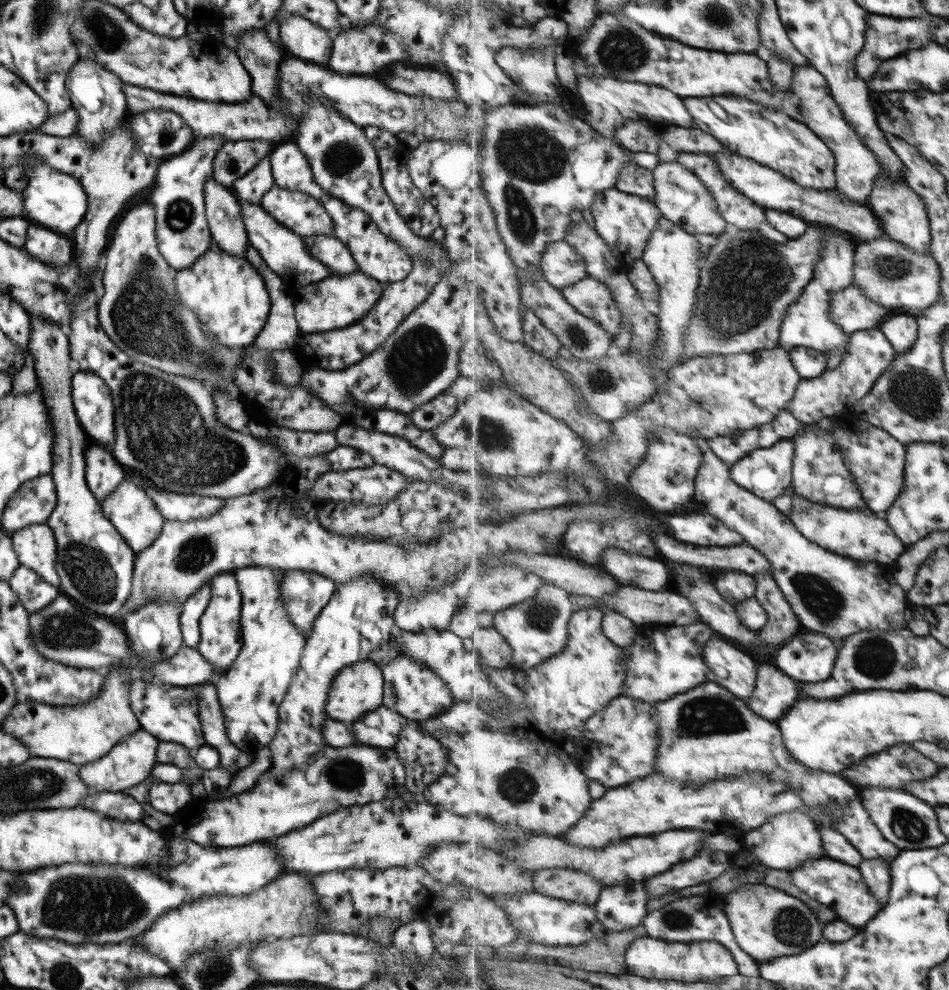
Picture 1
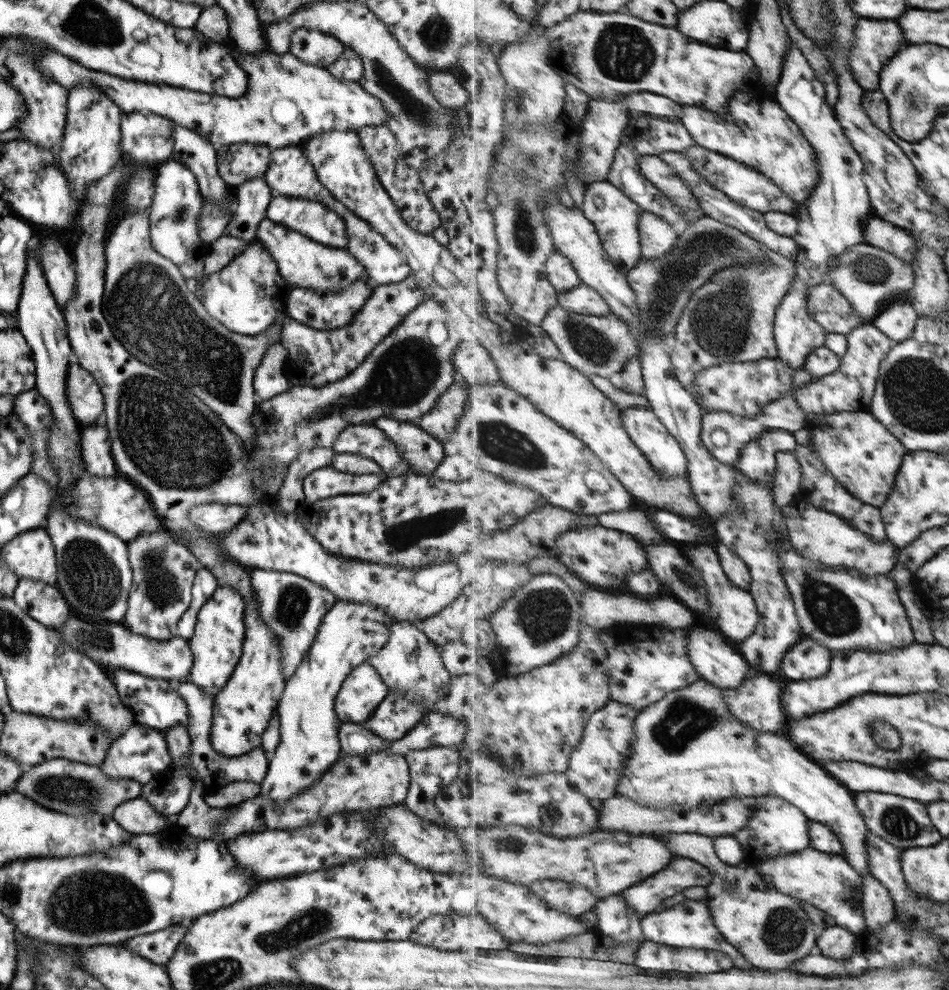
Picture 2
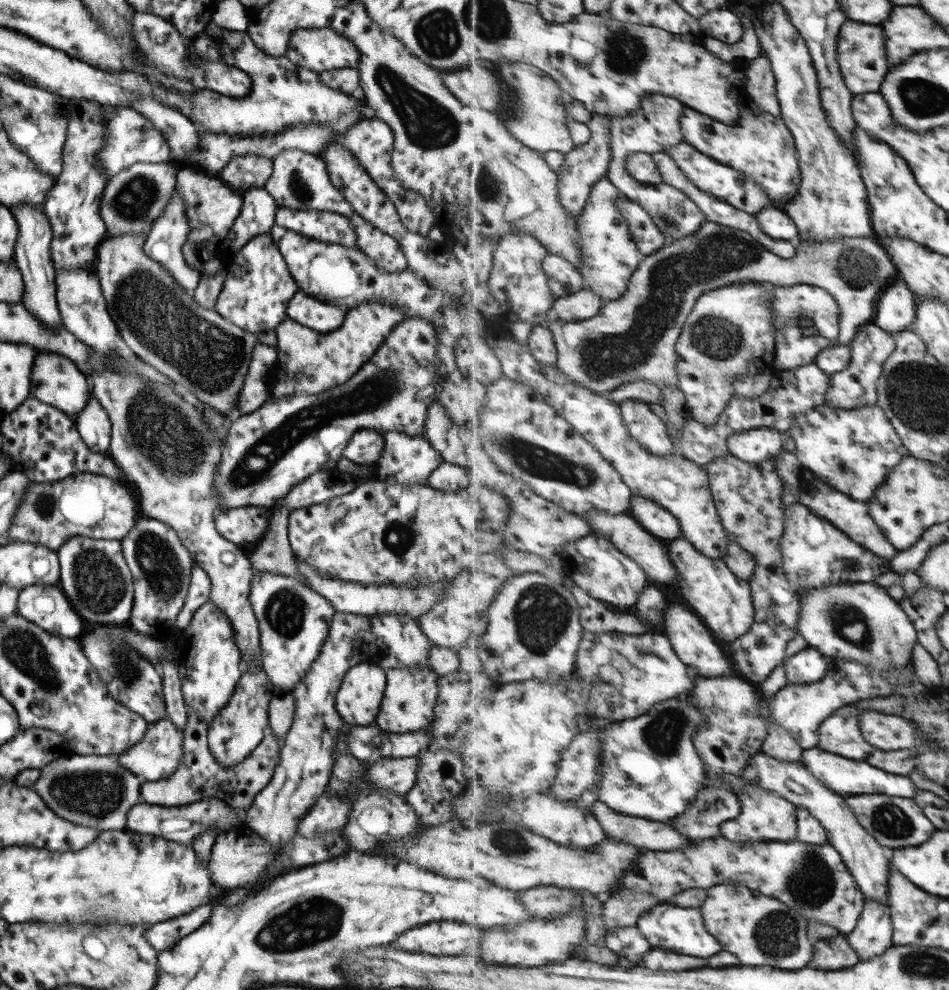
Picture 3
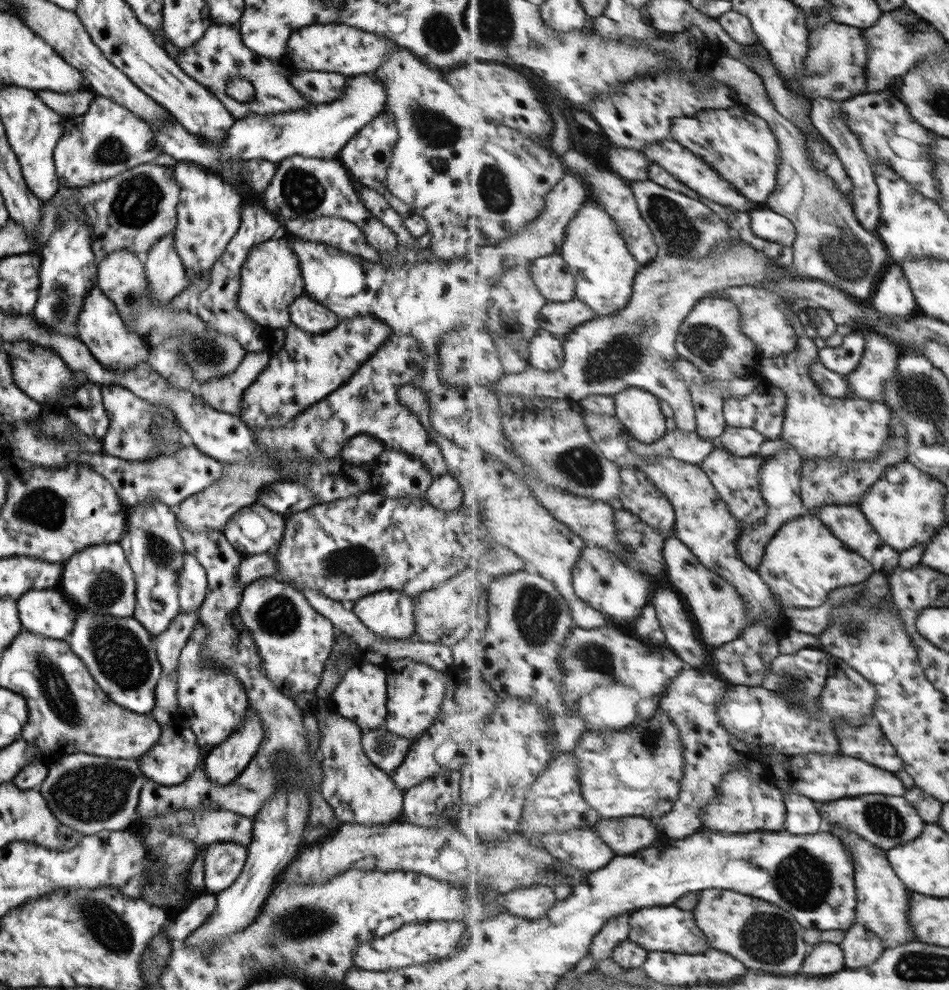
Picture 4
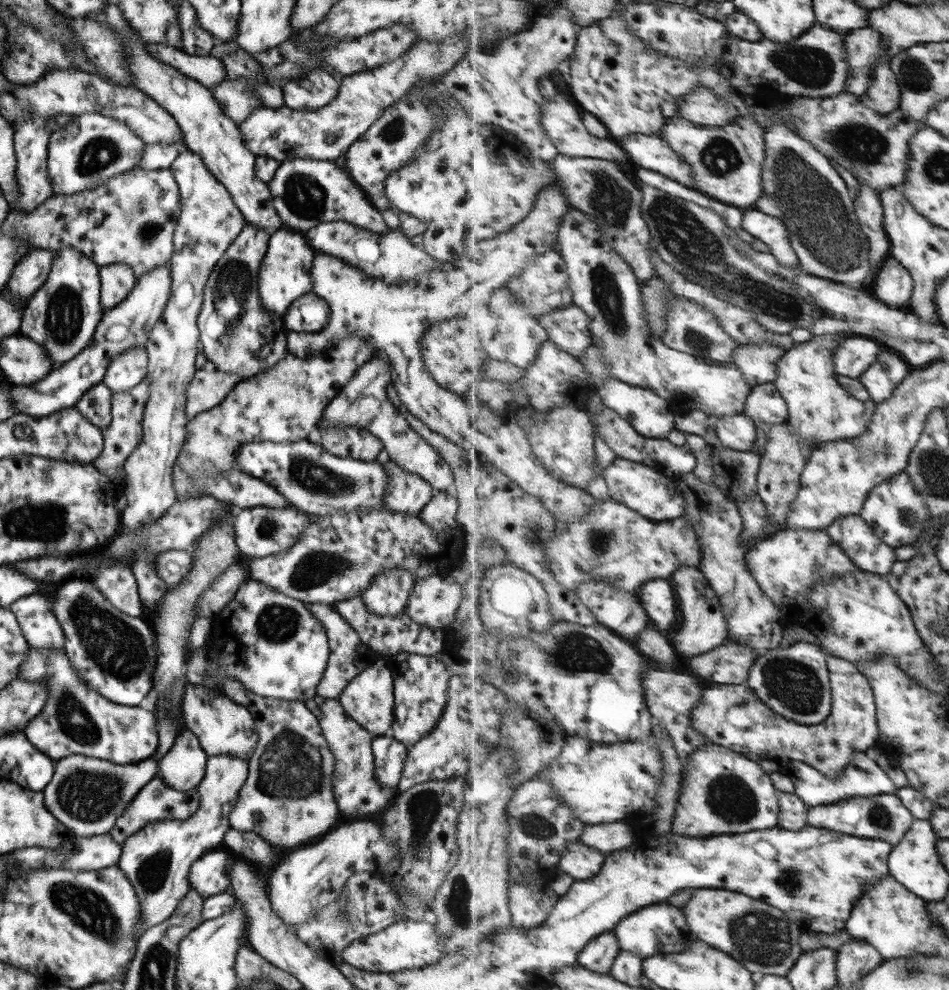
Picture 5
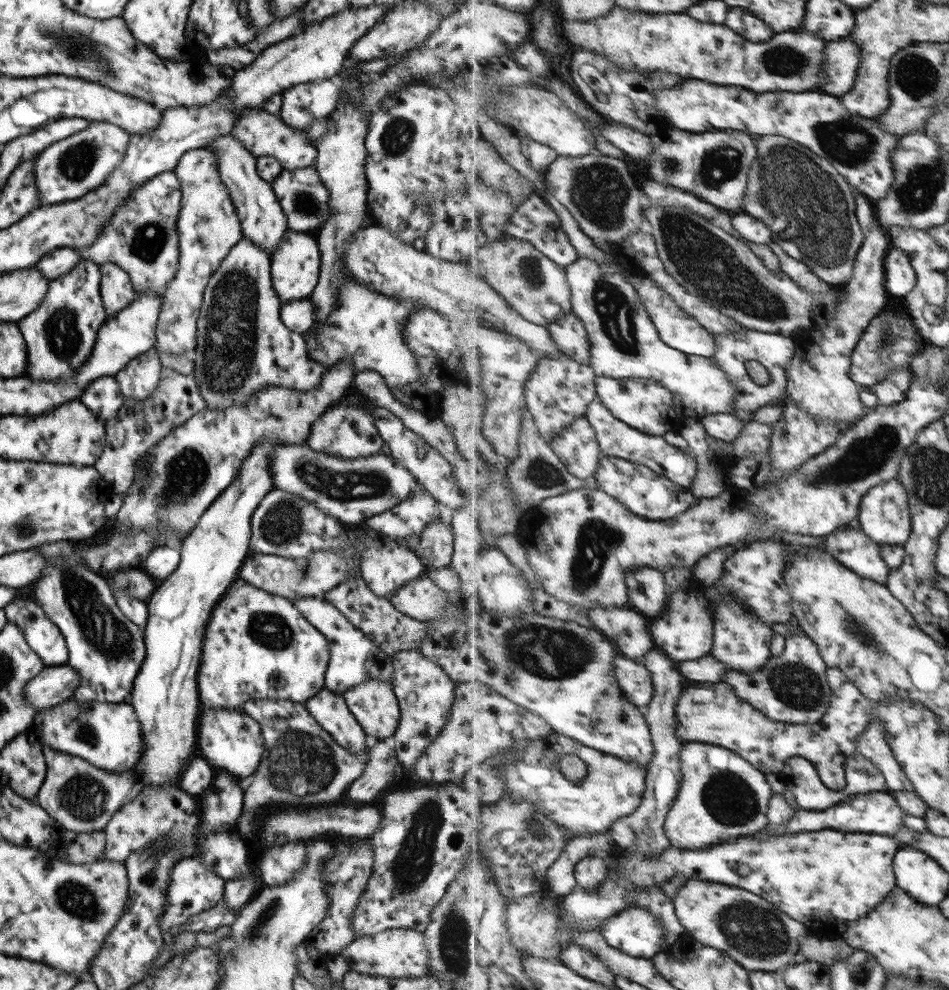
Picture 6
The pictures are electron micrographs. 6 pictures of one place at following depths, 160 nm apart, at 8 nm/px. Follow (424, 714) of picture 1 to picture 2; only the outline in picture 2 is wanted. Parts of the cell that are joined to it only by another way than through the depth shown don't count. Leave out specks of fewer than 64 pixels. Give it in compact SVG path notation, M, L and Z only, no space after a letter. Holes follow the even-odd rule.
M395 621L388 626L388 638L377 655L366 659L382 678L388 689L399 694L409 695L430 710L438 692L449 682L450 674L440 659L438 647L432 643L418 624L408 621Z

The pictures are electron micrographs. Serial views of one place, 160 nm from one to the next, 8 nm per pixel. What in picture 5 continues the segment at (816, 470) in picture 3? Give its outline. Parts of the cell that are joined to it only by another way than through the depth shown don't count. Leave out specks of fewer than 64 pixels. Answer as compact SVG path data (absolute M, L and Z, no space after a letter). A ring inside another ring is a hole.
M839 334L839 336L821 336L821 338L811 338L809 342L797 345L794 349L786 351L786 355L778 362L778 379L774 382L779 389L779 393L788 403L788 412L790 417L787 423L797 431L802 438L805 437L812 442L814 448L822 442L831 442L860 437L870 425L873 413L877 404L874 402L863 403L860 399L854 398L848 390L841 384L836 371L836 350L848 334Z

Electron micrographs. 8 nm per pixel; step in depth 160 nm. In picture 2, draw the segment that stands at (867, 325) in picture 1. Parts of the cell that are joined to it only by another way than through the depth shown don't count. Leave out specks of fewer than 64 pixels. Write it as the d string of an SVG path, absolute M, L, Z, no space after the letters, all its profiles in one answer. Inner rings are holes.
M821 284L821 286L811 288L808 311L829 334L848 336L853 330L871 322L861 319L849 303L849 299L830 284Z

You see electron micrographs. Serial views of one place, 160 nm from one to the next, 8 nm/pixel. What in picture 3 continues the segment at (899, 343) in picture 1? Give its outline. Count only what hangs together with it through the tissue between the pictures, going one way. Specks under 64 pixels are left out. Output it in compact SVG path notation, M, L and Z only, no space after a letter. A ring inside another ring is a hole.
M897 277L897 280L883 293L878 300L875 319L876 326L892 333L914 329L917 320L918 299L908 285Z

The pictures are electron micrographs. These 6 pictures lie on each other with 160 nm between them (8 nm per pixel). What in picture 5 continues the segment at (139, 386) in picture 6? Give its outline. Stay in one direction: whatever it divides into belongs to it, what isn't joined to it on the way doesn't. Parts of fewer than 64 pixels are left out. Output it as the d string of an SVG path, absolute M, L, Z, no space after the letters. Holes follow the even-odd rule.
M143 346L128 348L116 354L107 364L102 382L111 393L125 393L141 382L147 372L146 350Z

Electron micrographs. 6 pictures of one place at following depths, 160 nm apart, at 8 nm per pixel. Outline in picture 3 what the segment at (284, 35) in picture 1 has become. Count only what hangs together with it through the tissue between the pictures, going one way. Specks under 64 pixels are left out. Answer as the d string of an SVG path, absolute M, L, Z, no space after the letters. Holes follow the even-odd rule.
M330 28L297 29L288 38L285 57L289 63L313 72L356 69L359 52L346 37Z

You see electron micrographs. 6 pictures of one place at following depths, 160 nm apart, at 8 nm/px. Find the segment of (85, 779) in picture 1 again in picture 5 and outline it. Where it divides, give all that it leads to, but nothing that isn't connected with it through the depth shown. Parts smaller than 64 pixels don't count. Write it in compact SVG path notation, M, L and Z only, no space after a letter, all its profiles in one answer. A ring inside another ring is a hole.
M187 729L179 731L169 751L157 761L157 774L171 790L189 791L203 779L207 756Z

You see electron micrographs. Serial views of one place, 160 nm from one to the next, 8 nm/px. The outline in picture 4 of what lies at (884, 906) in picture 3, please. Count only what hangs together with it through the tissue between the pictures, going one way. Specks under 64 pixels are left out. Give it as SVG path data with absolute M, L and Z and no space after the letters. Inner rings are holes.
M857 922L846 931L845 940L840 945L844 950L847 969L868 967L880 960L886 951L881 938Z

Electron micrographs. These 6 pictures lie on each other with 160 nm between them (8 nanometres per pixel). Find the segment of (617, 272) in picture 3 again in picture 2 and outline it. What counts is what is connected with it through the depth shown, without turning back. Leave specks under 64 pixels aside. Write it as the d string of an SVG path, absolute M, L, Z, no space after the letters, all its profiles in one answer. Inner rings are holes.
M595 181L585 187L582 210L593 221L604 243L611 263L627 274L643 259L640 241L640 212L642 208L617 185L607 181Z

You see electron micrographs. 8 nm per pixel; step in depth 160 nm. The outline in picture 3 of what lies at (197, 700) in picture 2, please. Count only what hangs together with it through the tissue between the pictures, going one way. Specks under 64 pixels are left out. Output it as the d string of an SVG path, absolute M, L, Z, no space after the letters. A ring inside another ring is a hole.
M186 708L186 723L182 730L181 759L179 767L167 779L145 781L140 784L139 794L142 803L167 808L187 806L204 799L218 799L225 805L247 811L256 794L271 779L273 769L279 763L281 741L277 740L269 728L264 731L263 740L239 765L223 768L217 765L206 744L208 725Z

